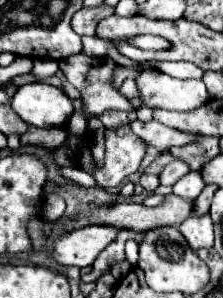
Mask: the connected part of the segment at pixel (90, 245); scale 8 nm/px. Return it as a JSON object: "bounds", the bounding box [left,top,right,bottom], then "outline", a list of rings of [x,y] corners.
{"bounds":[52,226,116,266],"outline":[[[88,226],[72,230],[52,244],[52,260],[60,266],[92,266],[98,254],[116,238],[112,226]]]}

